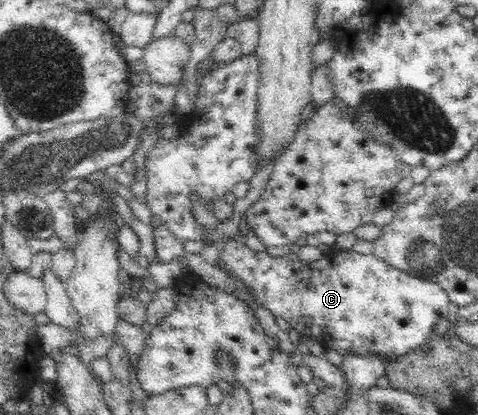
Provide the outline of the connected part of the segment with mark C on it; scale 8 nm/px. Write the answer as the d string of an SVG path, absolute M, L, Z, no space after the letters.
M231 238L220 257L239 279L253 288L253 296L261 299L263 306L275 317L288 321L300 336L311 336L323 348L335 350L342 356L347 352L363 356L385 356L389 362L421 347L433 334L435 324L447 319L451 302L439 284L389 267L374 254L363 255L349 249L336 255L330 249L321 260L306 266L301 264L297 255L296 250L293 250L275 259L265 250L255 252L246 244Z

